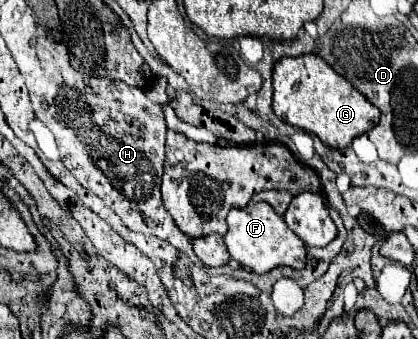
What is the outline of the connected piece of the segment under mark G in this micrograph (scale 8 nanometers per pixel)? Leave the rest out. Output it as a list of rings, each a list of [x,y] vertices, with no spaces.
[[[285,56],[273,66],[273,112],[283,122],[313,132],[331,148],[347,148],[353,138],[369,132],[379,122],[379,110],[339,76],[321,56]]]

